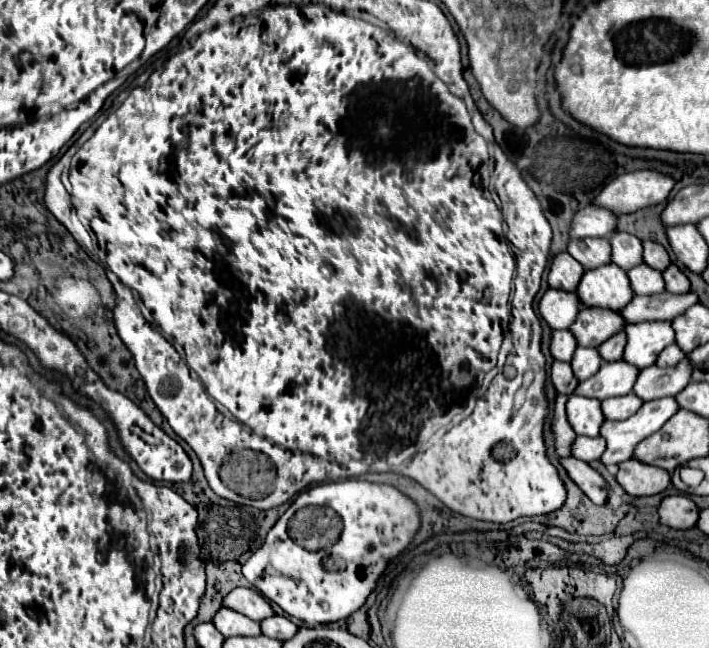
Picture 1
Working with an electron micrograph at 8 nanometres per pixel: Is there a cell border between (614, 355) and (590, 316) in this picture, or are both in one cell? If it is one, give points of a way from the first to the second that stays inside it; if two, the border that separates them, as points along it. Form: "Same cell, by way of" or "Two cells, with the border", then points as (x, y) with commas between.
Two cells, with the border (598, 348), (599, 345), (602, 345), (605, 341), (608, 341), (611, 337), (613, 337), (615, 333), (620, 333), (622, 330), (625, 330)

